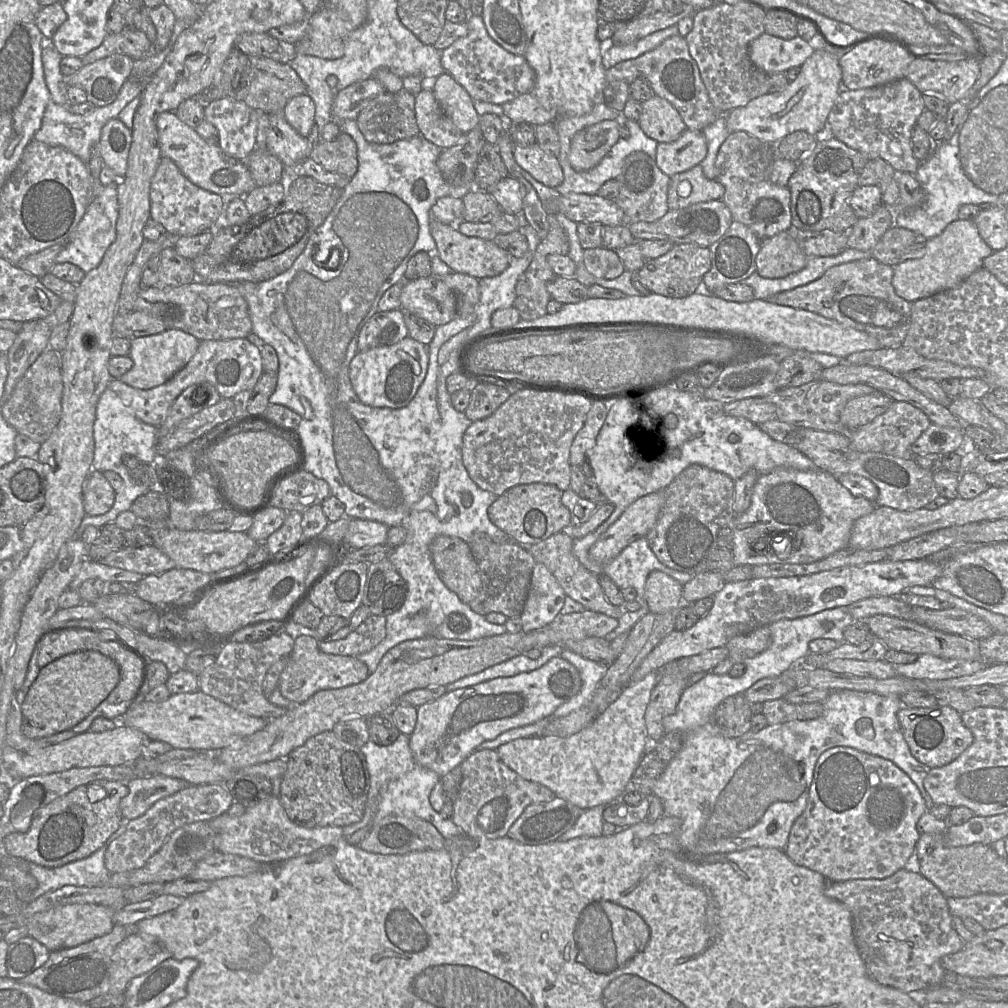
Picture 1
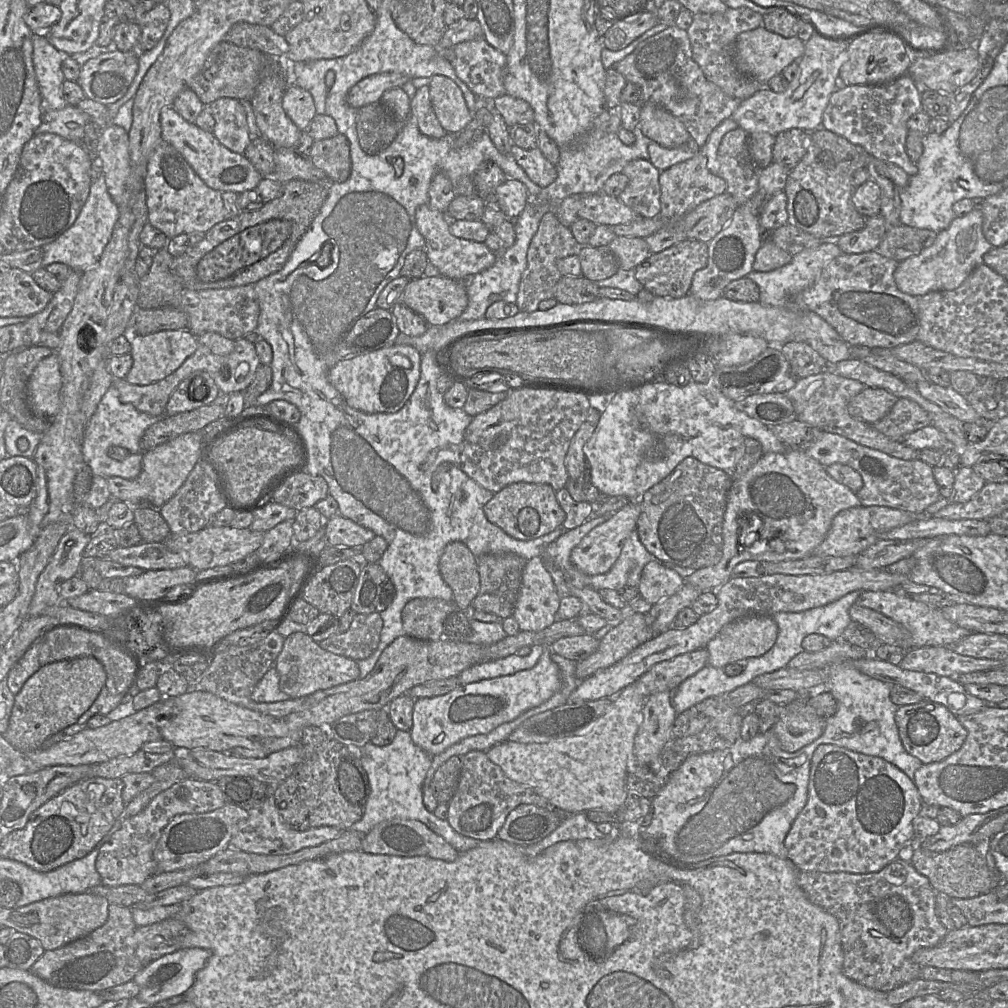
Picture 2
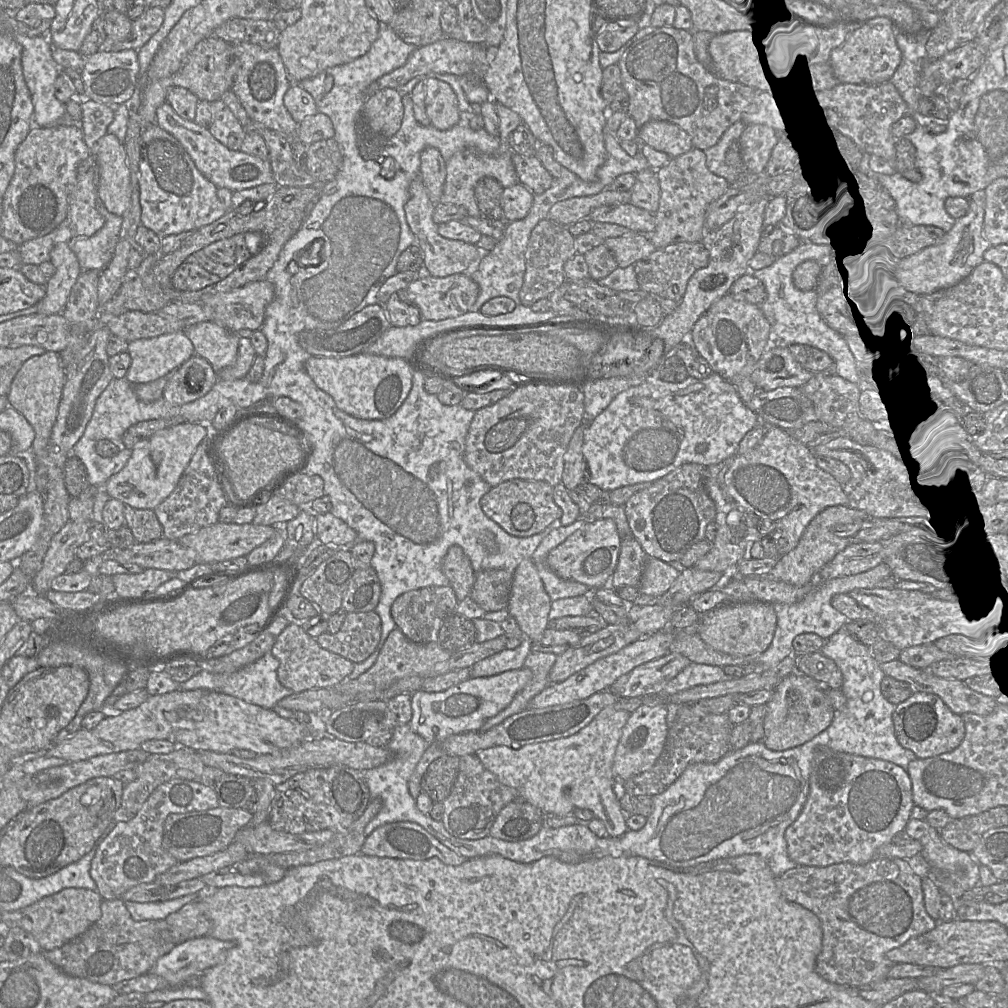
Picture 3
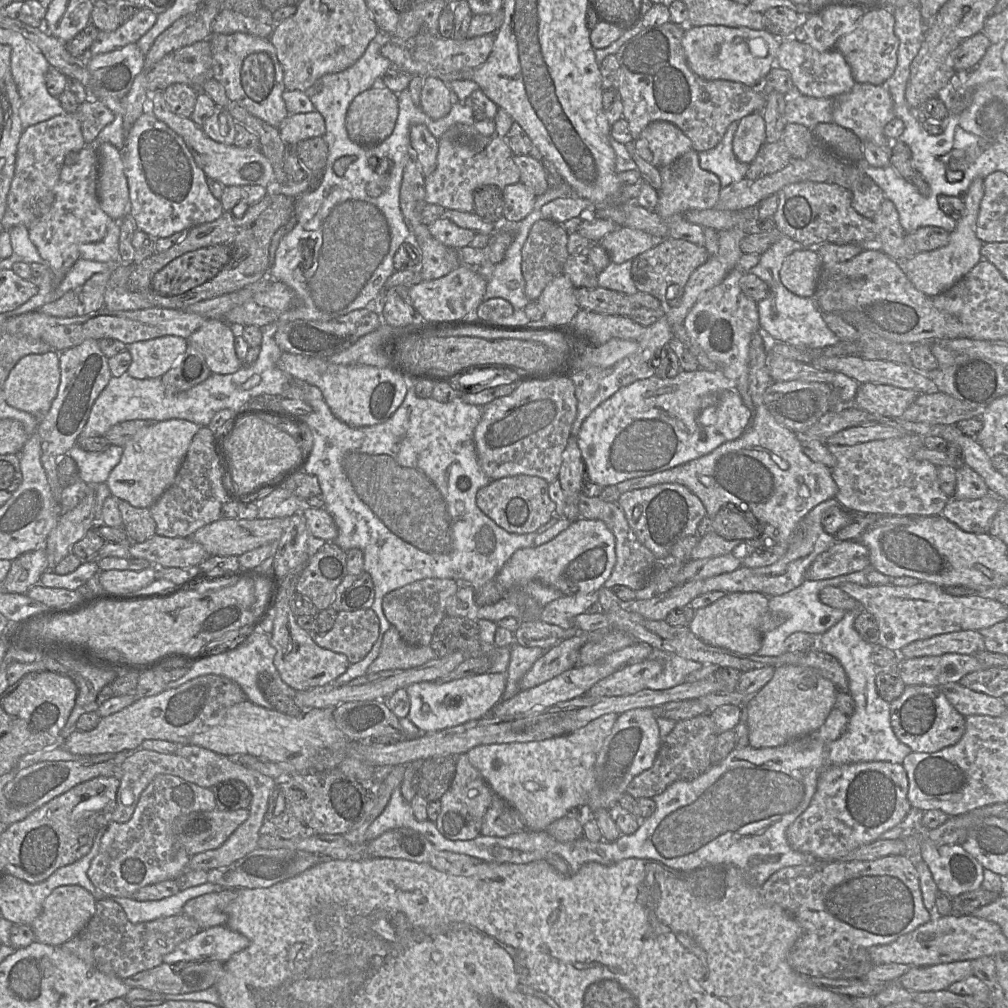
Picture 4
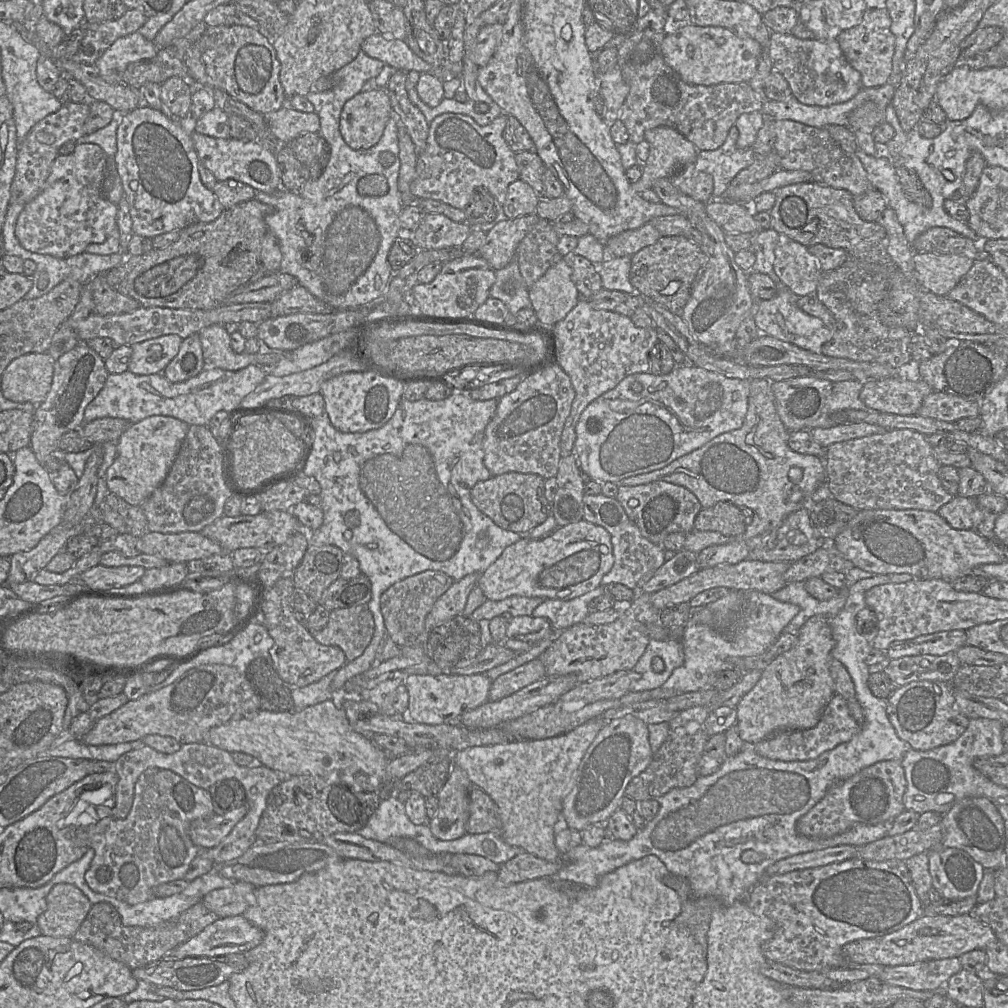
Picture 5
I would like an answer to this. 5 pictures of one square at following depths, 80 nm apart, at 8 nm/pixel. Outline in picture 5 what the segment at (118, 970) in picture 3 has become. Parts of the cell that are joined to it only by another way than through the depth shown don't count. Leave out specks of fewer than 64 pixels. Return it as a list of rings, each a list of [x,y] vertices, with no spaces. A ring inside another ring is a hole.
[[[100,902],[92,906],[85,920],[73,935],[73,939],[90,945],[112,959],[126,964],[131,970],[144,968],[158,960],[181,944],[187,942],[219,917],[202,902],[198,902],[179,917],[155,926],[125,926],[118,911],[109,903]]]

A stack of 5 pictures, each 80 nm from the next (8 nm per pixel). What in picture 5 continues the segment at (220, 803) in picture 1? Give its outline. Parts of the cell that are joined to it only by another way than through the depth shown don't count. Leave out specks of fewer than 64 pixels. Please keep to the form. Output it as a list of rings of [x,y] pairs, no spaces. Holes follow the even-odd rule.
[[[148,768],[146,769],[138,778],[135,788],[134,788],[134,800],[132,808],[125,819],[114,819],[111,817],[111,821],[109,822],[104,833],[99,833],[99,828],[96,828],[96,823],[98,823],[99,819],[107,819],[108,817],[99,818],[100,812],[96,812],[92,815],[91,820],[82,820],[81,824],[88,827],[86,830],[88,832],[89,846],[95,851],[94,857],[90,864],[89,869],[85,873],[85,881],[88,886],[95,892],[104,894],[109,897],[116,898],[123,902],[126,902],[131,905],[139,904],[145,902],[153,897],[153,889],[167,882],[171,882],[178,879],[183,879],[185,873],[187,872],[191,862],[194,858],[200,853],[201,849],[197,847],[191,840],[189,836],[189,826],[192,821],[197,819],[208,818],[214,814],[213,805],[210,793],[208,790],[199,788],[188,780],[184,779],[180,775],[166,769],[161,768]]]

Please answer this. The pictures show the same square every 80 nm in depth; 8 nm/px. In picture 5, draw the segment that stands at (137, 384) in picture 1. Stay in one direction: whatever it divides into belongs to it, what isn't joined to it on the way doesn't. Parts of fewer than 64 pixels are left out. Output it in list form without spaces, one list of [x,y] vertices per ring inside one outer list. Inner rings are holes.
[[[169,334],[132,345],[128,370],[137,375],[162,373],[179,352],[182,340],[178,335]]]

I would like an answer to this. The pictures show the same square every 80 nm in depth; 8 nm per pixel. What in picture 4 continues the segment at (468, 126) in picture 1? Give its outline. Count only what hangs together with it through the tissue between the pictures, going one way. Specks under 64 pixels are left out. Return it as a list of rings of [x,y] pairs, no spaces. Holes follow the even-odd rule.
[[[426,77],[421,90],[421,109],[434,120],[448,115],[452,107],[450,87],[436,77]]]

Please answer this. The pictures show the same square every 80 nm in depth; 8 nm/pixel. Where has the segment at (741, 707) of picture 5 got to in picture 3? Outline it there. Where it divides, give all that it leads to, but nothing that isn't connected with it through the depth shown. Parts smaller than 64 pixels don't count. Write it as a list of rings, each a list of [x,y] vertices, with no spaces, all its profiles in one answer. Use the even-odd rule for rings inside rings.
[[[791,673],[782,678],[765,707],[765,734],[762,742],[773,751],[783,751],[806,743],[826,730],[835,715],[826,695],[826,688],[814,678],[799,673]]]

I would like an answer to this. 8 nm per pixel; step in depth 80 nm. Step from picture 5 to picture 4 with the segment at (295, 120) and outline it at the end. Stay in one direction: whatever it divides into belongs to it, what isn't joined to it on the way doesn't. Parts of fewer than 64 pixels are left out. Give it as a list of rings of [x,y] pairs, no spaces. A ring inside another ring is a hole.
[[[316,110],[309,113],[289,114],[278,127],[280,137],[286,145],[325,134],[325,121]]]

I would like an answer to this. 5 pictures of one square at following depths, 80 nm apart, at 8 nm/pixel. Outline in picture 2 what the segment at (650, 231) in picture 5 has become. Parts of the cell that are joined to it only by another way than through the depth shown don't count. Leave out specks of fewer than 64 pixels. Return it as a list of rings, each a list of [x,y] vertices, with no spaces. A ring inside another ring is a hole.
[[[617,236],[608,245],[623,270],[635,269],[651,254],[644,238]]]

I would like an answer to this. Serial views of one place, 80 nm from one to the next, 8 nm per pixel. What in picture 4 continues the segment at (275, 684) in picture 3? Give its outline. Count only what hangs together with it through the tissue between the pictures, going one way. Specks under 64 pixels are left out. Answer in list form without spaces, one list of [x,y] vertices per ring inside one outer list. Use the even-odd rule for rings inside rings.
[[[255,627],[252,634],[238,647],[227,652],[209,656],[189,666],[188,671],[181,678],[166,684],[166,689],[177,688],[185,682],[198,676],[214,674],[229,678],[237,683],[245,693],[247,700],[264,708],[270,708],[271,704],[264,698],[258,687],[257,677],[260,672],[265,672],[273,677],[279,689],[287,696],[293,698],[297,691],[284,683],[274,665],[276,650],[270,642],[270,637],[259,627]]]

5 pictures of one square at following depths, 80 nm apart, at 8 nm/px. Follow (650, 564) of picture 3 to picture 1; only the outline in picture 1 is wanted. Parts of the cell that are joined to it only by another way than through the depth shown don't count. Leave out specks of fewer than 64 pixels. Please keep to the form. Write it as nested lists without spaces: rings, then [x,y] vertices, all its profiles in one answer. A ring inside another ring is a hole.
[[[658,570],[649,573],[644,590],[644,599],[652,613],[666,613],[679,609],[682,601],[683,585]]]

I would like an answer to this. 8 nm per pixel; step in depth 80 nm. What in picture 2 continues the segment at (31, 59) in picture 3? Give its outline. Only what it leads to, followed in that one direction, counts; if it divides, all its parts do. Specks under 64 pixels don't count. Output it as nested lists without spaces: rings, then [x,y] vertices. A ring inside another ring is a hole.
[[[33,33],[33,65],[41,94],[43,113],[65,108],[68,103],[63,98],[62,73],[64,54],[58,51],[44,33]]]

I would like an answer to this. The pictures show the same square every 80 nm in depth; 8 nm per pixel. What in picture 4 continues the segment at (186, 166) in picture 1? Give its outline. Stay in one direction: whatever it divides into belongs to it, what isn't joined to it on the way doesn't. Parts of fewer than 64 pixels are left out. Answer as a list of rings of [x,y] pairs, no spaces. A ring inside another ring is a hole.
[[[154,91],[149,97],[153,103],[154,116],[177,133],[187,145],[198,167],[208,178],[212,178],[226,186],[259,185],[272,188],[275,185],[275,174],[269,160],[261,150],[245,149],[235,145],[218,143],[211,139],[202,128],[190,118],[173,113],[164,98],[164,92]]]

